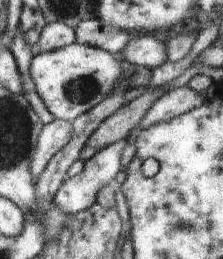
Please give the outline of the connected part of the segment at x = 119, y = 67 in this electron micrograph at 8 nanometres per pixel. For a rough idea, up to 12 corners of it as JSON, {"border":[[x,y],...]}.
{"border":[[73,42],[35,51],[51,115],[73,122],[115,89],[119,56]]}

